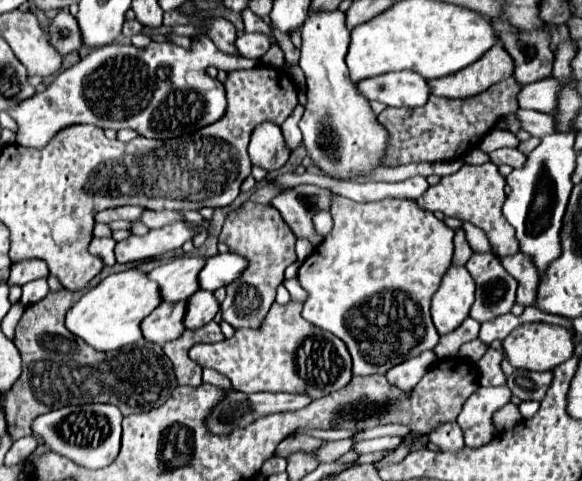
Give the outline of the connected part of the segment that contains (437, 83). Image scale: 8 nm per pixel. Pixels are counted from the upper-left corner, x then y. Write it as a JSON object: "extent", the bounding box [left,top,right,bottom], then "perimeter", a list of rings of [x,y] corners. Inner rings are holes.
{"extent":[429,46,513,98],"perimeter":[[[491,46],[473,66],[465,66],[457,74],[445,78],[435,78],[429,82],[433,96],[445,98],[471,98],[485,92],[495,82],[509,78],[513,74],[513,60],[503,46]]]}

